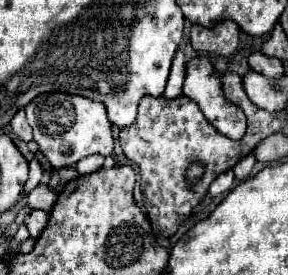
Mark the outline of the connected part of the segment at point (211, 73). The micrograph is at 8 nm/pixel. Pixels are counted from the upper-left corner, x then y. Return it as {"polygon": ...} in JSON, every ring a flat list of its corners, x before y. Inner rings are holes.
{"polygon":[[194,57,192,61,188,61,188,69,186,69,186,81,184,81,184,95,192,101,198,103,198,107,202,109,202,113,206,115,206,119,226,137,230,139,240,139,246,131,246,117,244,111,238,111,238,107,234,107,234,103,230,103,224,95,222,95,222,79,216,75,214,65,208,61,208,57]]}

